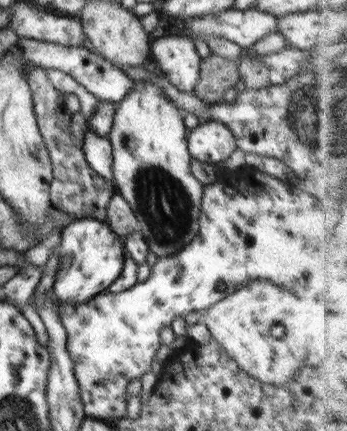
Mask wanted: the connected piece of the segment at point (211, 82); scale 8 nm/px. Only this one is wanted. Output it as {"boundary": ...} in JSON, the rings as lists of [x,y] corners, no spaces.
{"boundary":[[[211,54],[202,59],[200,78],[193,93],[208,105],[224,101],[223,94],[238,81],[238,62]]]}

